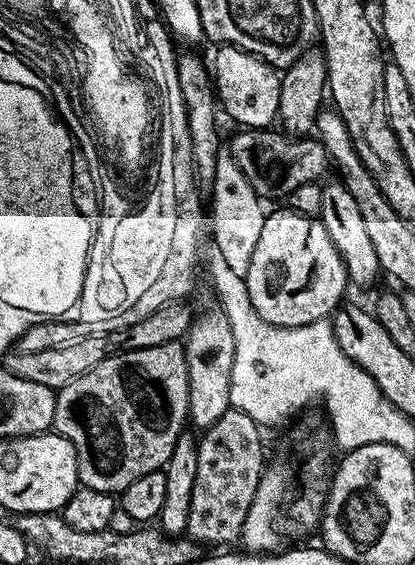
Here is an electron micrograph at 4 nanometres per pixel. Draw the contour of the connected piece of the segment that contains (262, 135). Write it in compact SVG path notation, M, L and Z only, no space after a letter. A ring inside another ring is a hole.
M243 128L232 138L229 150L233 154L233 162L241 166L241 174L249 178L253 190L260 197L283 196L290 197L293 190L302 184L313 184L322 181L329 169L329 157L325 146L317 138L292 138L282 131L272 130L271 128Z

